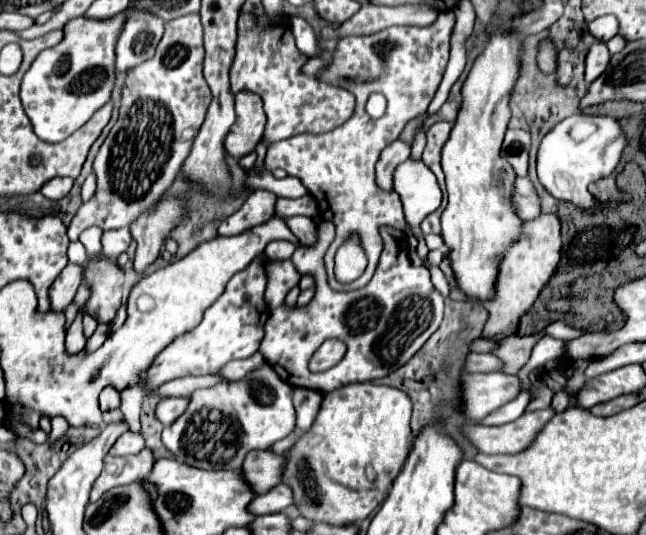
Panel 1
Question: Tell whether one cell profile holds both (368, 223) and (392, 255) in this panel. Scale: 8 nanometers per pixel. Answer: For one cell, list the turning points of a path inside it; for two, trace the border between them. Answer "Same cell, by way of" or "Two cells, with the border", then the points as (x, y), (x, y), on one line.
Two cells, with the border (351, 291), (367, 285), (375, 274), (375, 269), (382, 253), (380, 228), (382, 226), (392, 227), (407, 235)

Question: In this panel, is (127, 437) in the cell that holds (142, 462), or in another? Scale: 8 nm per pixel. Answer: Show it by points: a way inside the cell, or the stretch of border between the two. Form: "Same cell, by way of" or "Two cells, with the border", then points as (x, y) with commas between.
Two cells, with the border (108, 454), (114, 456), (136, 455), (137, 453), (144, 451), (146, 448)

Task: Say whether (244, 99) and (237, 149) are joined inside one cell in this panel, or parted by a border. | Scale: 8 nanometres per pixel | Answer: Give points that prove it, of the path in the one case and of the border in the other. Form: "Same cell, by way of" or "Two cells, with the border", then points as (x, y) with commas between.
Same cell, by way of (247, 124)

